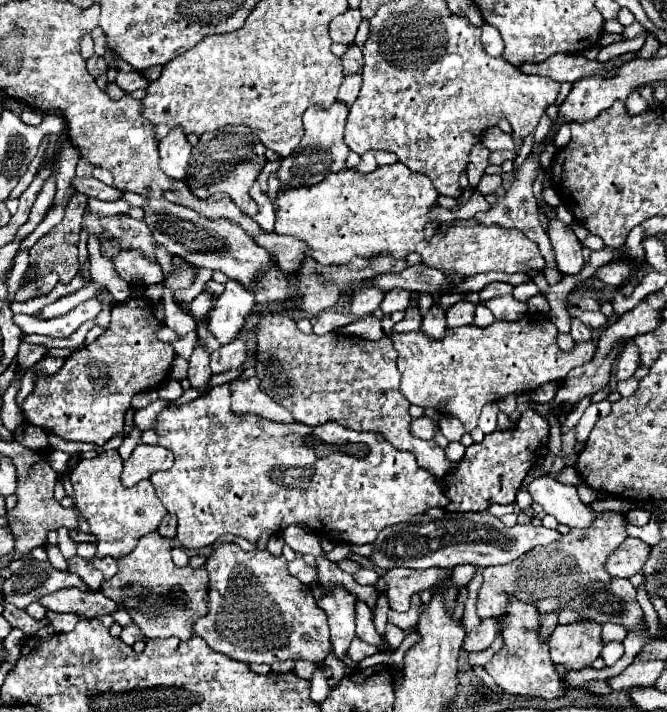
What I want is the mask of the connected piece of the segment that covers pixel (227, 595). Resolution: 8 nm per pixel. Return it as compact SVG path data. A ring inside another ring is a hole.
M223 543L211 551L205 563L211 575L209 587L209 613L195 623L195 635L203 637L205 643L231 659L251 663L275 663L283 659L307 659L313 663L323 663L333 651L329 639L329 627L323 611L319 611L313 593L297 577L289 575L285 557L273 557L267 549L243 551L237 543Z

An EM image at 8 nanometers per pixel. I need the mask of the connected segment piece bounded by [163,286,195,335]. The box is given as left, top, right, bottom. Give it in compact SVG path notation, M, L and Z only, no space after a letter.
M164 286L163 291L163 303L165 309L164 322L169 327L173 327L179 335L185 335L185 333L189 333L189 331L195 329L195 319L179 309L179 305L173 299L173 290L166 286Z

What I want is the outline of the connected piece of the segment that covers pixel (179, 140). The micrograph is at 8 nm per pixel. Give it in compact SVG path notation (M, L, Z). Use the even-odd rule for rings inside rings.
M181 127L171 129L171 133L165 139L161 139L159 155L161 155L161 161L159 161L161 169L173 179L183 179L185 167L191 155L191 145Z

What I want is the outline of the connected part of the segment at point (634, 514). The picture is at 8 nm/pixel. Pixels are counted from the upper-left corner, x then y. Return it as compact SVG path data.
M633 509L633 511L627 513L627 521L629 521L631 525L637 525L637 527L647 525L649 517L651 517L651 515L649 515L647 511L643 511L643 509Z

